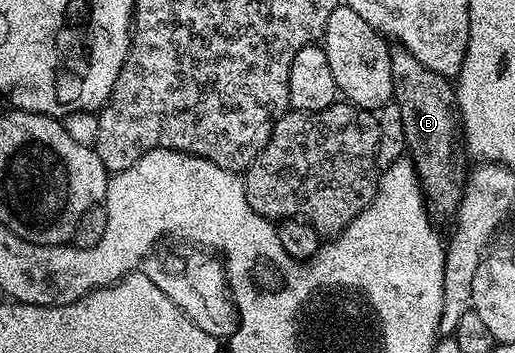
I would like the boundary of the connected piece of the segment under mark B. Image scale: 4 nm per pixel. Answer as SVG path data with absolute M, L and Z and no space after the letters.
M396 47L390 53L392 101L402 111L402 127L406 131L406 149L410 154L426 204L433 214L455 214L464 194L466 168L456 154L458 149L458 110L454 85L449 78L430 71L410 51Z

